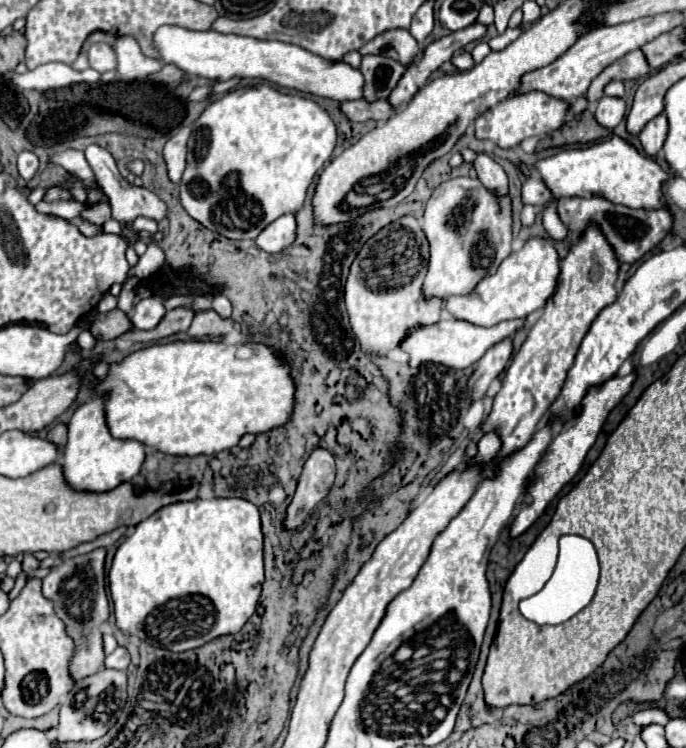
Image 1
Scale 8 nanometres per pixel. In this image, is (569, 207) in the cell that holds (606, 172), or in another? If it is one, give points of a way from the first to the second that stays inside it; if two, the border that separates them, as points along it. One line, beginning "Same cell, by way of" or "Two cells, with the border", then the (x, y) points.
Two cells, with the border (556, 199), (571, 196), (580, 196), (581, 198), (602, 196), (615, 204), (622, 204), (623, 206), (629, 206), (629, 208), (660, 210), (666, 207)

